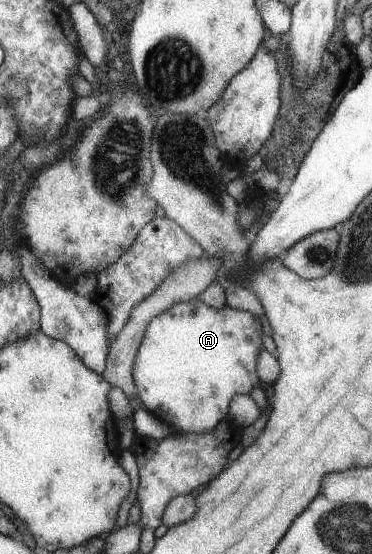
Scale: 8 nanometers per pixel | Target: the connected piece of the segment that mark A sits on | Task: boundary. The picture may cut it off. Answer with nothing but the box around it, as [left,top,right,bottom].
[132,298,264,435]

